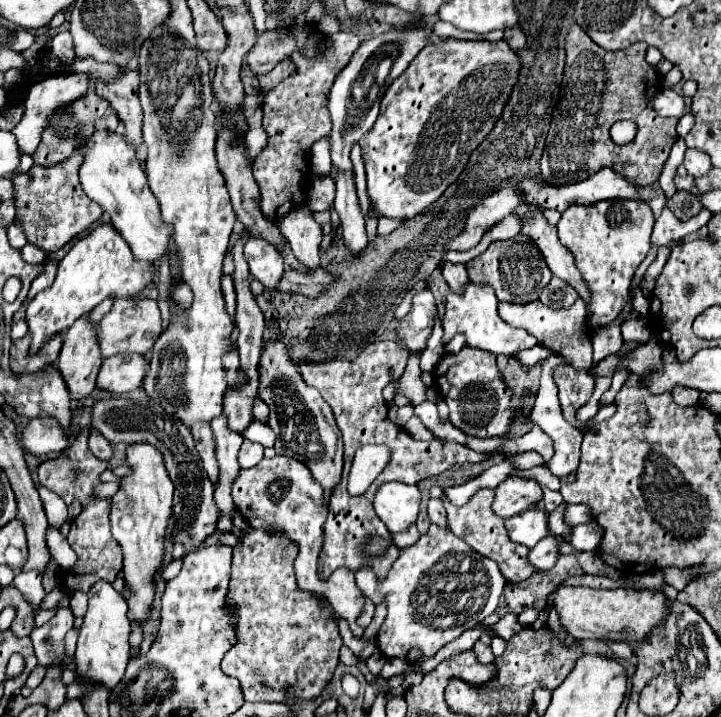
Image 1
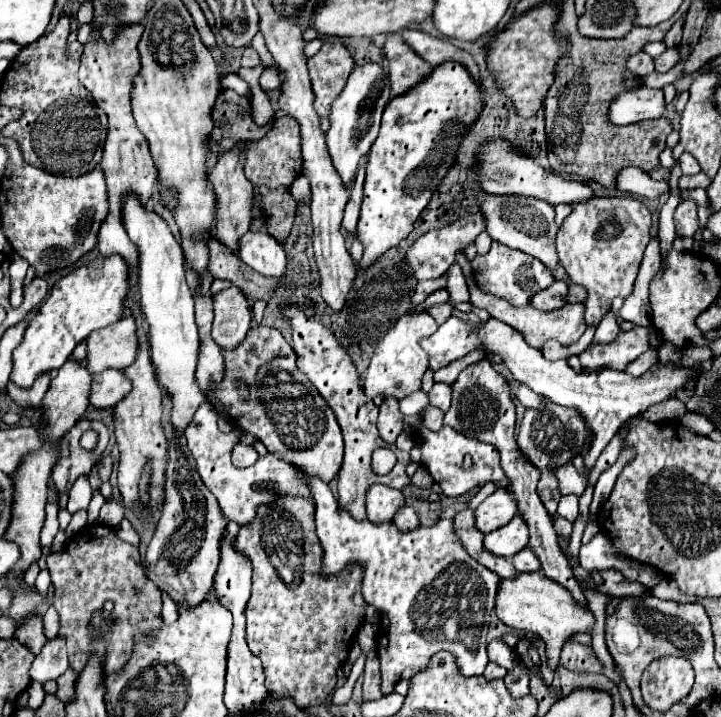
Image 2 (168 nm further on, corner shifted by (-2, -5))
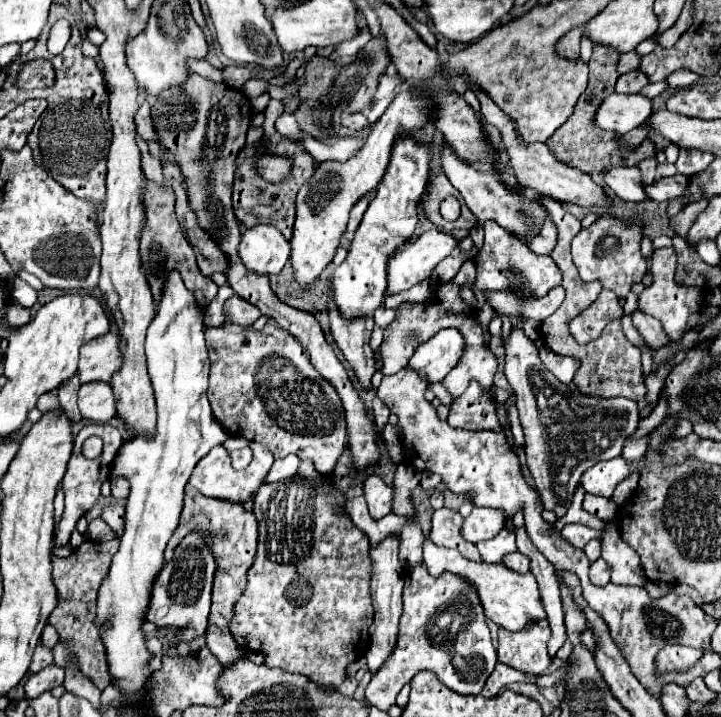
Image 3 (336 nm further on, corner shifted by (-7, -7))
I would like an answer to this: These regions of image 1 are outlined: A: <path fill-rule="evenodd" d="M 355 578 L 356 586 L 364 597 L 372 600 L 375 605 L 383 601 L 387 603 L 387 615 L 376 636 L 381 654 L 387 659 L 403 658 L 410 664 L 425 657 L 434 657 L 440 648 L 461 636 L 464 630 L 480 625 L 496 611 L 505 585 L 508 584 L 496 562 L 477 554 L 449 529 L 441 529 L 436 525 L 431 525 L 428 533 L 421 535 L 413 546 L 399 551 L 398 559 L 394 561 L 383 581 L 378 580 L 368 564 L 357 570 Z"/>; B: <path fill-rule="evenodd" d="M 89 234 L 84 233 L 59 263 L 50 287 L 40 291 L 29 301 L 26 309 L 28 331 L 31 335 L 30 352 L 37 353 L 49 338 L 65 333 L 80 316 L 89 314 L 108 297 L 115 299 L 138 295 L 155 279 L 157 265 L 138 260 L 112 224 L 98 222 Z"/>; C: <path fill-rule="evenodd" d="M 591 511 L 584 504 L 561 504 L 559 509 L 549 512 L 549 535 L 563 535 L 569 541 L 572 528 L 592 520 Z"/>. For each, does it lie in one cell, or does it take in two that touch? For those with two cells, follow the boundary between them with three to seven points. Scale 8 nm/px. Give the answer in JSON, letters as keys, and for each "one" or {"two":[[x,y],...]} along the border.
{"A":"one","B":"one","C":{"two":[[566,504],[563,509],[563,522],[571,528]]}}

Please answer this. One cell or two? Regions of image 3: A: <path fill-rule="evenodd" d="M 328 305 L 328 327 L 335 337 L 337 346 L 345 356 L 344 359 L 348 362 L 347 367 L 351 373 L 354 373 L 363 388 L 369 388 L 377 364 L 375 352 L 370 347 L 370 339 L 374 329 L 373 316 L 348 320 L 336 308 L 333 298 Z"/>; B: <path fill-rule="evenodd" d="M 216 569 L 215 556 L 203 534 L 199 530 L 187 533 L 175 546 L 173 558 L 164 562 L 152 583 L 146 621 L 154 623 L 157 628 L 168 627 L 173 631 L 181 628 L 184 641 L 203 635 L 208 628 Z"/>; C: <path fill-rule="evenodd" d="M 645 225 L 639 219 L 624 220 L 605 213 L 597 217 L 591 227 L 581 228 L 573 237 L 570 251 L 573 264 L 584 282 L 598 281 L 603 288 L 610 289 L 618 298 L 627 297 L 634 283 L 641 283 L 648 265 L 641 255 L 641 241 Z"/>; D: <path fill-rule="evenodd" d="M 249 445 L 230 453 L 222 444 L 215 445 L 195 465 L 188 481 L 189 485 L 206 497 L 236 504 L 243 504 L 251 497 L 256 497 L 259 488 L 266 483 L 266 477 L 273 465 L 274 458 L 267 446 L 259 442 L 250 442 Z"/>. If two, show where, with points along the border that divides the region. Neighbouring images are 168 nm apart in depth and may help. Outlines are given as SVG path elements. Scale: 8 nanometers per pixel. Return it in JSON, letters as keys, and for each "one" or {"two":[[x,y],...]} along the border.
{"A":"one","B":"one","C":"one","D":{"two":[[250,446],[252,457],[245,468],[235,469],[231,465],[230,453]]}}

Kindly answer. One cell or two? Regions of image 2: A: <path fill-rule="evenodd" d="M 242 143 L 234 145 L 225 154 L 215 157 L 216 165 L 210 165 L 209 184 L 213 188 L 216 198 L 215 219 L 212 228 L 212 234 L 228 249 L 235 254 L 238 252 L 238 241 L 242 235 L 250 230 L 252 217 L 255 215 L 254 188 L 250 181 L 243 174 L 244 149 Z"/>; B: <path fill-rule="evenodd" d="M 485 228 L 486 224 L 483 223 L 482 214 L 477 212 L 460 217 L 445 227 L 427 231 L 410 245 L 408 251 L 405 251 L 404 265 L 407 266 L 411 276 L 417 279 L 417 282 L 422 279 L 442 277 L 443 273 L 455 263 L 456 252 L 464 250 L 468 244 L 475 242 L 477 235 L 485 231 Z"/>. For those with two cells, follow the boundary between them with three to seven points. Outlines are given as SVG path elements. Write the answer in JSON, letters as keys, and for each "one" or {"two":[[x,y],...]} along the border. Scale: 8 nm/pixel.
{"A":"one","B":"one"}

